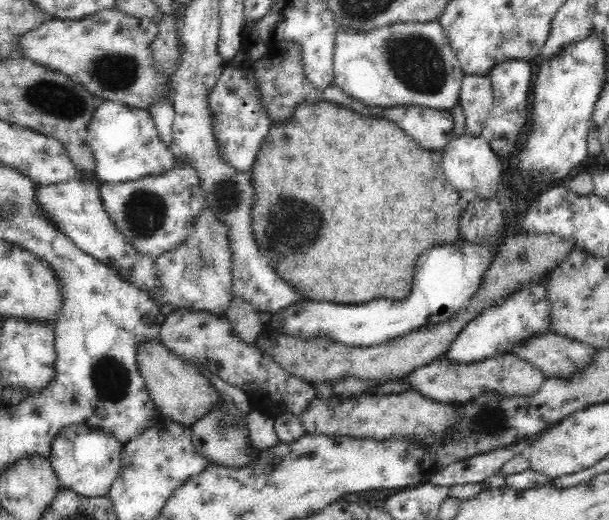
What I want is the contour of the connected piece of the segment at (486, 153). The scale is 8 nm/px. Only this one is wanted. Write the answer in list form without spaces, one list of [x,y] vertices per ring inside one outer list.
[[[467,133],[454,136],[442,151],[442,166],[447,181],[451,182],[458,192],[475,191],[475,197],[490,198],[496,194],[497,183],[501,179],[502,165],[499,163],[491,146],[482,136],[472,136]]]

